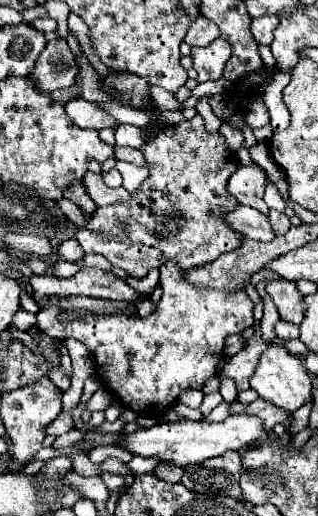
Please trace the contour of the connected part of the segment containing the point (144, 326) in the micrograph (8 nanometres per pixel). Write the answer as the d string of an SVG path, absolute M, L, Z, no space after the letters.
M162 264L160 268L159 283L163 289L162 298L156 306L156 310L146 316L126 316L126 314L90 314L86 312L84 316L74 314L72 320L58 320L62 312L74 312L74 310L64 310L60 306L50 306L42 308L36 318L38 326L42 332L48 336L54 336L58 340L66 338L76 338L82 342L96 360L98 366L98 376L106 388L110 388L112 394L116 394L128 408L134 412L150 412L156 408L172 406L178 402L178 396L188 390L188 388L200 388L206 378L216 374L216 362L222 358L222 346L226 336L230 334L240 334L244 328L252 326L252 300L244 290L212 290L212 288L202 288L186 280L182 268L176 264Z

